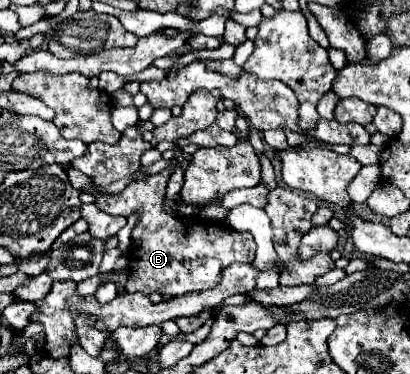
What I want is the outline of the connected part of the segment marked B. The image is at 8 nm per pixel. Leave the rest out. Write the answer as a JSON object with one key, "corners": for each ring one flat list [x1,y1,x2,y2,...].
{"corners":[[176,160,154,176,146,180,134,180,124,192,116,196,102,194,94,180,72,166,68,166,68,180,78,192,88,192,96,198,96,206,106,214,130,216,138,214,138,220,132,228,132,244,128,250,130,278,126,282,126,292,142,294,170,294,180,296,194,290,210,290,222,280,222,270,234,262,248,264,254,260,256,244,250,232,236,232,222,222,198,222,192,224,192,218,182,218,178,214,164,212,166,184,176,168]]}

